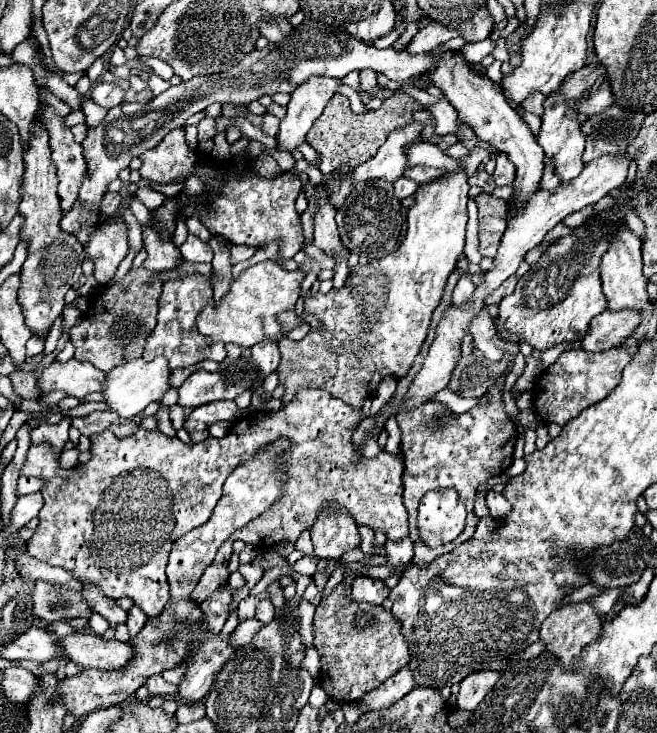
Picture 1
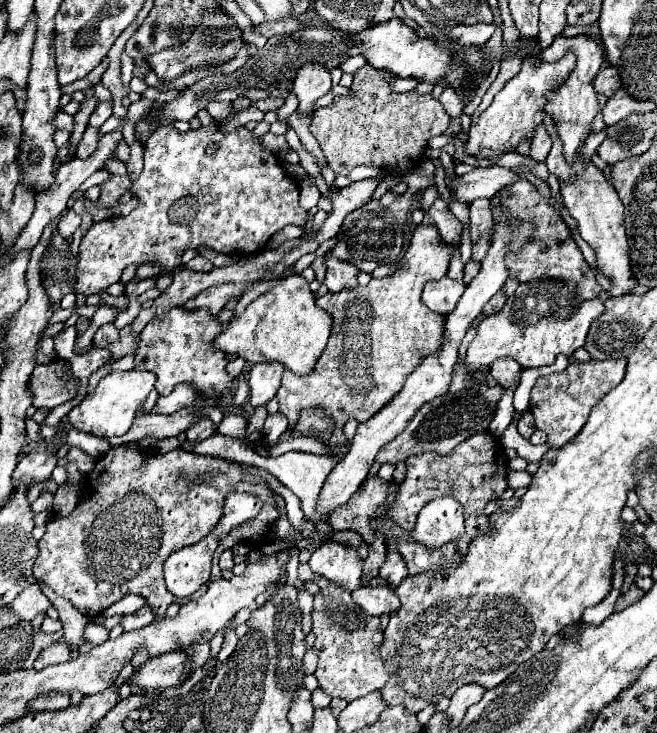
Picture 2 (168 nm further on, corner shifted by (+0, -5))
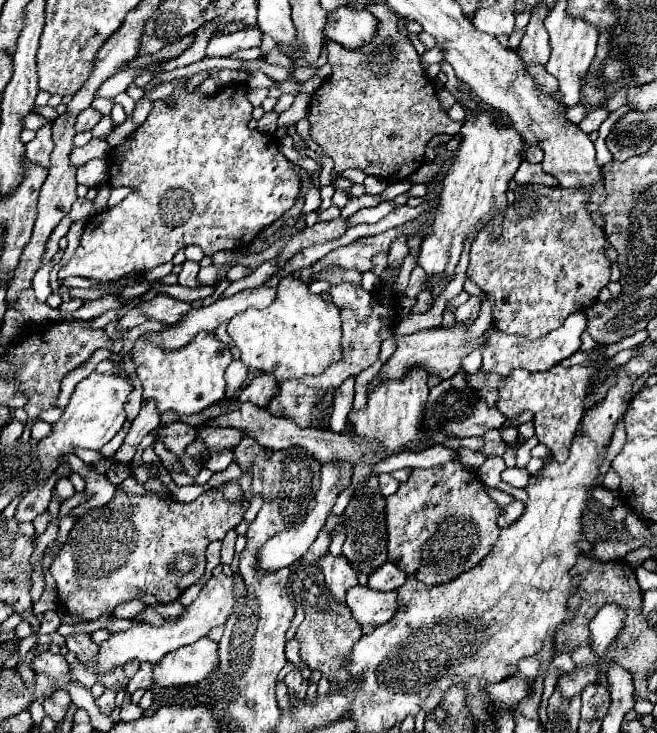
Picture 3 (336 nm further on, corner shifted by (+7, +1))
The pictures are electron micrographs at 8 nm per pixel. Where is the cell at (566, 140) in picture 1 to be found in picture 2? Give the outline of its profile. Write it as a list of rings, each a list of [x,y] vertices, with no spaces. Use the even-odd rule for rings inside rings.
[[[562,32],[554,38],[554,44],[546,50],[542,50],[542,58],[546,62],[558,62],[566,52],[574,52],[578,56],[576,60],[576,68],[570,72],[570,76],[564,80],[562,86],[558,86],[556,90],[548,92],[548,104],[546,104],[546,112],[554,116],[556,120],[556,128],[558,128],[558,136],[564,142],[564,156],[568,162],[574,160],[576,150],[580,146],[580,142],[590,134],[590,124],[592,118],[600,112],[598,108],[598,100],[596,100],[596,92],[592,88],[592,80],[596,78],[602,62],[604,62],[604,52],[600,48],[598,42],[594,42],[594,38],[580,34],[580,36],[564,36]]]

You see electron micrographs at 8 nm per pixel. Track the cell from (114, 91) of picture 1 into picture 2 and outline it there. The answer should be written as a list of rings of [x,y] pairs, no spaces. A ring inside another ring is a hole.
[[[102,102],[102,104],[98,104],[98,108],[92,112],[88,126],[100,128],[110,116],[112,116],[112,102]]]

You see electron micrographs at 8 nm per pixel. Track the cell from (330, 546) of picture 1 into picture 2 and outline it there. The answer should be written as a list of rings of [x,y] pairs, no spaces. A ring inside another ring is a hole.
[[[328,542],[320,546],[310,558],[312,572],[322,574],[326,580],[338,584],[340,588],[352,592],[360,588],[360,574],[362,574],[362,560],[356,556],[356,550],[340,546],[338,542]]]

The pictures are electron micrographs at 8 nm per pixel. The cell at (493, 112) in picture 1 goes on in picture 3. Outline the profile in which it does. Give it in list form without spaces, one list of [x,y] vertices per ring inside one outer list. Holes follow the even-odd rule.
[[[341,6],[327,14],[325,36],[349,50],[357,50],[373,40],[377,18],[369,10],[351,10]]]

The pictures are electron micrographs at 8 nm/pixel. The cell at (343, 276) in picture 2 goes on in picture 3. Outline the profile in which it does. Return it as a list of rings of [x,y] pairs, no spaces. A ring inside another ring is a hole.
[[[341,282],[341,284],[331,284],[329,290],[333,302],[337,306],[347,306],[355,310],[359,318],[365,318],[369,314],[369,292],[361,290],[361,286],[353,286],[351,282]]]

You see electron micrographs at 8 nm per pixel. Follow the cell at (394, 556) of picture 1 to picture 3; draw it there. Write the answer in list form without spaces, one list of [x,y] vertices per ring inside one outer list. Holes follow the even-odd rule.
[[[385,562],[385,566],[377,568],[373,574],[369,574],[369,588],[373,590],[397,590],[405,582],[407,574],[395,566],[395,562]]]

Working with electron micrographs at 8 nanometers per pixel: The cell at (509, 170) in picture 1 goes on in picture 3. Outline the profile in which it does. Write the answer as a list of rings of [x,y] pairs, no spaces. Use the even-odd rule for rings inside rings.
[[[525,184],[515,188],[515,204],[503,210],[501,236],[493,238],[489,228],[481,230],[471,246],[471,260],[467,276],[477,282],[483,292],[495,298],[493,324],[511,334],[523,334],[527,338],[541,338],[547,332],[559,328],[571,312],[585,310],[595,304],[597,294],[609,282],[611,262],[603,254],[605,234],[589,218],[583,208],[589,202],[589,194],[581,188],[549,188],[543,184]]]

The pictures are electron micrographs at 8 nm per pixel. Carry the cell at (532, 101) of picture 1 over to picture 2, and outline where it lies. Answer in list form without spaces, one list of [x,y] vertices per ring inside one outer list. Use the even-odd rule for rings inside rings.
[[[538,126],[536,128],[536,136],[532,138],[532,146],[530,146],[530,154],[528,156],[532,160],[536,160],[536,162],[544,162],[546,156],[548,156],[548,152],[550,152],[550,144],[552,144],[552,140],[546,134],[544,126]]]

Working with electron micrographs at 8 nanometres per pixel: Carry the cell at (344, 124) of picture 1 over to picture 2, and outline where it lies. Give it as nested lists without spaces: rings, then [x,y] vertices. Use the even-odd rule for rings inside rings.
[[[366,64],[354,72],[352,94],[336,96],[332,104],[314,112],[310,132],[338,176],[348,176],[350,170],[360,164],[402,176],[424,160],[428,140],[448,128],[448,114],[438,98],[416,92],[396,94],[390,90],[392,78],[392,72],[376,70]]]

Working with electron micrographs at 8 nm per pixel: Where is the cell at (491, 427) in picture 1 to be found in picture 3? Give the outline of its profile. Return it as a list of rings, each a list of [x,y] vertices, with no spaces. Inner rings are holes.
[[[459,458],[439,468],[413,468],[409,480],[399,484],[399,490],[385,500],[389,560],[401,566],[405,574],[415,576],[425,584],[449,582],[481,562],[481,558],[491,550],[501,530],[497,526],[499,514],[501,510],[487,494],[487,486],[481,482],[477,472],[459,462]]]

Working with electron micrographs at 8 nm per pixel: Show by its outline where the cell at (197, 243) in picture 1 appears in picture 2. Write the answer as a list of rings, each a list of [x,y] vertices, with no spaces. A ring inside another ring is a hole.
[[[196,256],[194,260],[190,260],[190,262],[186,264],[186,268],[192,270],[192,272],[210,272],[210,270],[212,270],[212,262],[206,260],[204,256]]]

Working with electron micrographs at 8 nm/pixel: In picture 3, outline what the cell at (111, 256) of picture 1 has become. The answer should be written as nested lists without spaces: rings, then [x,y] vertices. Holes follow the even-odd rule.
[[[229,84],[229,86],[223,86],[221,90],[217,90],[215,94],[211,96],[205,96],[201,92],[187,92],[185,86],[177,88],[173,94],[173,98],[177,98],[177,108],[171,108],[167,106],[163,100],[157,100],[153,104],[153,110],[151,114],[147,116],[147,120],[117,148],[113,148],[109,152],[109,172],[111,172],[111,180],[109,184],[111,186],[127,186],[131,188],[133,192],[129,194],[129,198],[125,198],[123,202],[119,202],[117,206],[113,208],[107,208],[99,214],[95,214],[93,218],[87,220],[85,224],[85,230],[83,230],[83,238],[81,238],[81,244],[77,248],[77,252],[73,254],[73,258],[69,260],[67,266],[63,266],[59,270],[59,280],[65,280],[69,276],[81,276],[81,278],[91,278],[91,280],[99,280],[99,282],[113,282],[113,280],[119,280],[121,276],[127,276],[129,272],[133,270],[141,270],[141,272],[147,272],[159,264],[165,264],[165,262],[171,262],[173,256],[177,254],[177,250],[189,246],[189,244],[197,244],[203,248],[203,252],[207,256],[213,256],[215,252],[221,252],[221,250],[239,250],[239,248],[245,248],[249,246],[257,236],[259,232],[263,232],[267,226],[271,226],[277,218],[281,218],[293,204],[295,204],[295,196],[299,192],[299,176],[295,172],[295,166],[279,152],[277,148],[277,138],[275,136],[269,136],[269,134],[263,134],[259,132],[257,128],[251,128],[249,122],[251,122],[251,102],[247,100],[247,86],[245,84]]]

